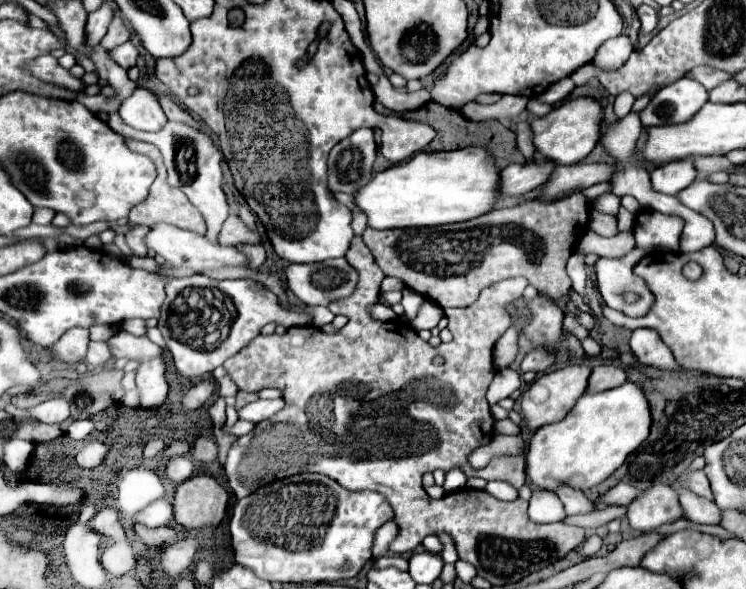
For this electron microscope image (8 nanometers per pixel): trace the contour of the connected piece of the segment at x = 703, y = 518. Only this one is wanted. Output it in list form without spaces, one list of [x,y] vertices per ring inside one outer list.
[[[681,490],[679,502],[681,502],[685,516],[691,522],[695,522],[695,524],[719,524],[721,510],[717,508],[715,502],[701,498],[701,496],[695,496],[693,492],[687,492],[687,490]]]

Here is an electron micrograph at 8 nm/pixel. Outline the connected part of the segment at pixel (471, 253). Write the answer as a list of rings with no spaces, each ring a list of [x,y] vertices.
[[[575,192],[559,200],[523,200],[513,208],[493,210],[461,224],[407,230],[375,230],[367,226],[363,242],[367,242],[385,276],[399,278],[407,288],[443,308],[469,306],[483,288],[515,276],[527,278],[539,294],[559,300],[571,290],[565,264],[585,224],[589,228],[589,200]]]

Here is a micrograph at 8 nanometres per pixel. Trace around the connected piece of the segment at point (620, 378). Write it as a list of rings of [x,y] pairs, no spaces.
[[[601,364],[595,366],[589,378],[589,386],[587,392],[595,394],[595,392],[603,392],[615,386],[621,386],[627,380],[627,372],[623,366],[615,366],[615,364]]]

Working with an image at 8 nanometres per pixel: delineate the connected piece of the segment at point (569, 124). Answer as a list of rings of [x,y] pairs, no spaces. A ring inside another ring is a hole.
[[[579,96],[553,108],[547,116],[531,122],[535,148],[557,164],[579,164],[599,142],[599,122],[603,122],[603,106],[589,96]]]

